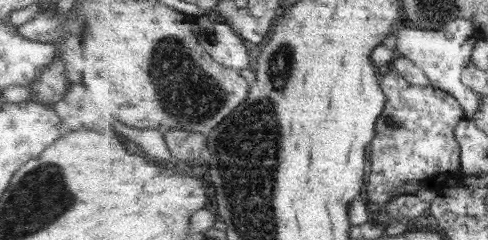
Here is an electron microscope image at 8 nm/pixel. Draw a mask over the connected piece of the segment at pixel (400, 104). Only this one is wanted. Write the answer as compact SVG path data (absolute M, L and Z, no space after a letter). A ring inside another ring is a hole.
M388 67L380 72L380 84L384 88L384 92L387 94L387 105L380 116L379 121L377 122L377 133L376 138L371 142L372 150L369 151L369 161L372 163L371 170L368 174L368 190L365 191L365 194L368 196L368 201L371 201L374 204L385 204L394 201L396 197L402 195L415 195L418 191L423 190L424 188L431 190L441 190L444 184L448 179L452 177L457 177L461 174L462 163L461 163L461 146L459 139L455 137L456 127L465 119L464 110L462 106L458 104L455 96L452 96L448 91L440 90L434 86L418 86L407 81L407 78L404 78L395 68Z

